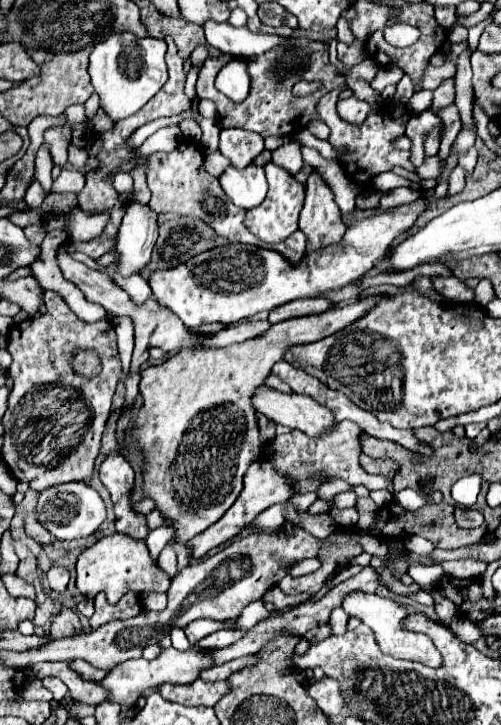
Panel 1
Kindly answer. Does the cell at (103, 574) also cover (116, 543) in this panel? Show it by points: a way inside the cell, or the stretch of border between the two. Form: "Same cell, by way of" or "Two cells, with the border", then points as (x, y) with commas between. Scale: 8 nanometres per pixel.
Same cell, by way of (109, 559)

